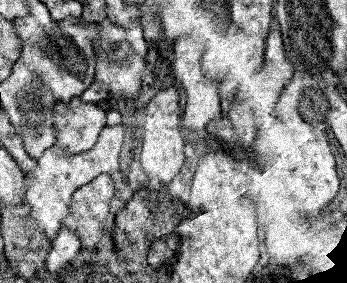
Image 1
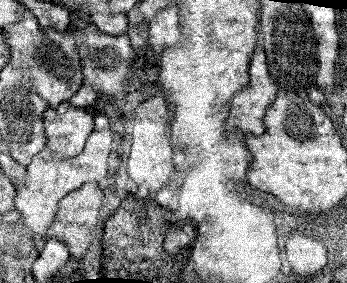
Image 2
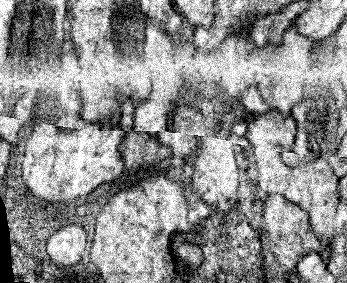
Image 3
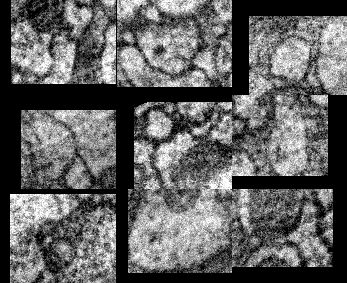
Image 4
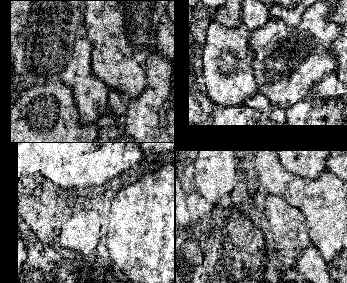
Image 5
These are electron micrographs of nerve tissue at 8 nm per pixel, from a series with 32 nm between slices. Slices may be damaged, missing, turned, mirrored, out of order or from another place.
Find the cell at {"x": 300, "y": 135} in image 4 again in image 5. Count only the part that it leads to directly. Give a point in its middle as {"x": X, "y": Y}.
{"x": 216, "y": 169}

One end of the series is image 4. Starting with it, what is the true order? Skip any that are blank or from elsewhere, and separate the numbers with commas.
4, 5, 1, 2, 3

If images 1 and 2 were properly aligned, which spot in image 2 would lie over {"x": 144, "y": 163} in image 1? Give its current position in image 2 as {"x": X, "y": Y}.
{"x": 132, "y": 169}

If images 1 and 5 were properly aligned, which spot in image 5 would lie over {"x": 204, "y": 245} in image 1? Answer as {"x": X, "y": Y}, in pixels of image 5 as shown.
{"x": 161, "y": 237}

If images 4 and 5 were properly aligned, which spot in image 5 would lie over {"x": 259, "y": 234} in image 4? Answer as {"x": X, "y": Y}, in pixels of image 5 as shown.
{"x": 32, "y": 68}

